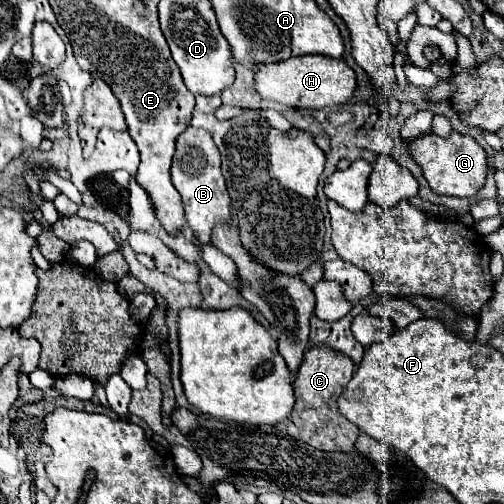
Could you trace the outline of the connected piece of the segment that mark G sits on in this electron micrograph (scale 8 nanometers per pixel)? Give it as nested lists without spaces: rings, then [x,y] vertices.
[[[451,131],[449,137],[439,135],[421,135],[409,141],[411,157],[423,167],[423,173],[431,185],[431,189],[439,195],[453,195],[453,197],[473,197],[485,185],[487,177],[487,153],[485,149],[467,135]]]

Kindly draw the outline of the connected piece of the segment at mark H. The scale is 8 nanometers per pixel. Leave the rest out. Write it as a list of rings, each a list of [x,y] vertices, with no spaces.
[[[301,55],[281,63],[259,65],[255,71],[255,87],[263,99],[271,99],[287,107],[325,109],[349,103],[357,89],[357,79],[355,71],[343,59],[333,59],[327,55]]]

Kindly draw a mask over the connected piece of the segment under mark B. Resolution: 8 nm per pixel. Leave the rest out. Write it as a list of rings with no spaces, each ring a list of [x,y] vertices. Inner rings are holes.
[[[187,127],[177,137],[177,151],[171,165],[171,177],[175,189],[181,193],[181,203],[185,209],[185,217],[189,229],[195,239],[201,243],[209,243],[211,229],[219,221],[229,221],[231,217],[231,199],[225,187],[225,177],[221,173],[221,157],[219,149],[211,139],[211,133],[195,127]]]

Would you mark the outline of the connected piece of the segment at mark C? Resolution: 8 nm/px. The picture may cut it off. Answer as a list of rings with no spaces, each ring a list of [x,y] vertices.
[[[313,347],[305,353],[295,379],[297,405],[293,409],[293,423],[299,429],[299,437],[321,451],[353,451],[357,445],[359,429],[339,411],[337,399],[343,395],[347,381],[353,377],[353,361],[329,347]]]

